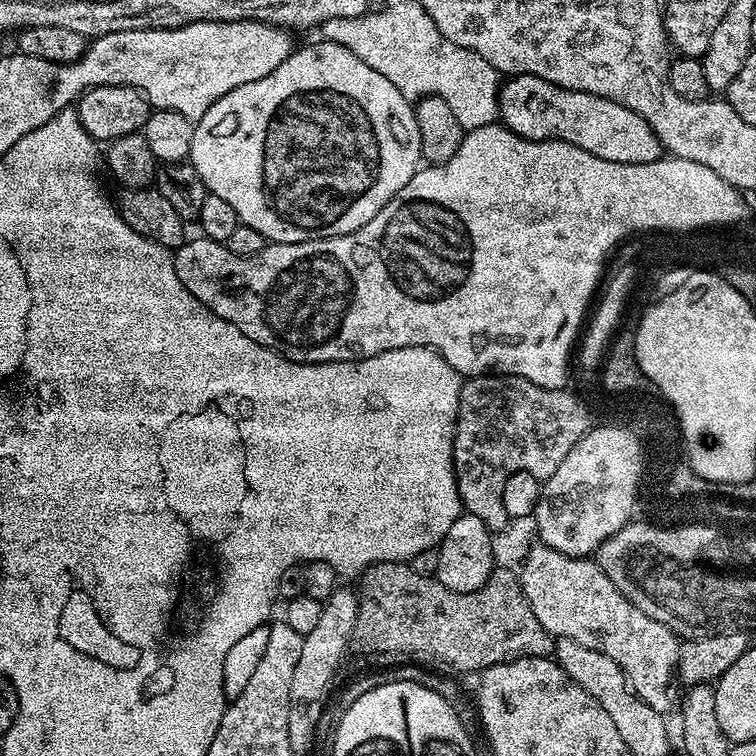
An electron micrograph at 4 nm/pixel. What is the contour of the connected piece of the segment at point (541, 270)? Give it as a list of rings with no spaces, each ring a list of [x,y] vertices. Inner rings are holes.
[[[497,122],[465,131],[453,157],[441,164],[429,163],[421,167],[414,174],[414,178],[410,178],[410,182],[406,182],[406,186],[402,186],[402,190],[398,190],[398,194],[394,194],[394,198],[390,198],[390,202],[386,202],[386,206],[382,206],[382,210],[378,210],[378,214],[374,214],[374,218],[366,222],[366,226],[350,234],[297,244],[269,243],[253,256],[239,256],[227,246],[207,238],[188,238],[175,249],[174,266],[178,278],[182,278],[182,286],[186,286],[186,290],[194,294],[198,302],[226,318],[226,322],[238,326],[238,330],[242,330],[246,338],[273,348],[275,352],[299,364],[361,360],[374,354],[382,354],[386,350],[422,346],[440,353],[442,358],[446,358],[446,362],[450,362],[454,371],[464,378],[499,374],[526,378],[543,388],[564,388],[568,380],[568,355],[571,352],[571,356],[573,355],[574,345],[578,340],[574,332],[576,319],[584,309],[585,301],[589,300],[588,288],[592,288],[601,259],[609,245],[636,226],[652,222],[673,223],[674,226],[708,224],[715,220],[734,222],[736,216],[749,215],[750,208],[744,201],[744,196],[745,193],[726,182],[726,178],[714,182],[714,178],[710,178],[706,170],[696,170],[694,166],[678,166],[678,162],[672,158],[661,158],[645,164],[606,162],[606,158],[594,158],[594,154],[570,142],[527,140],[511,132],[503,123]]]

